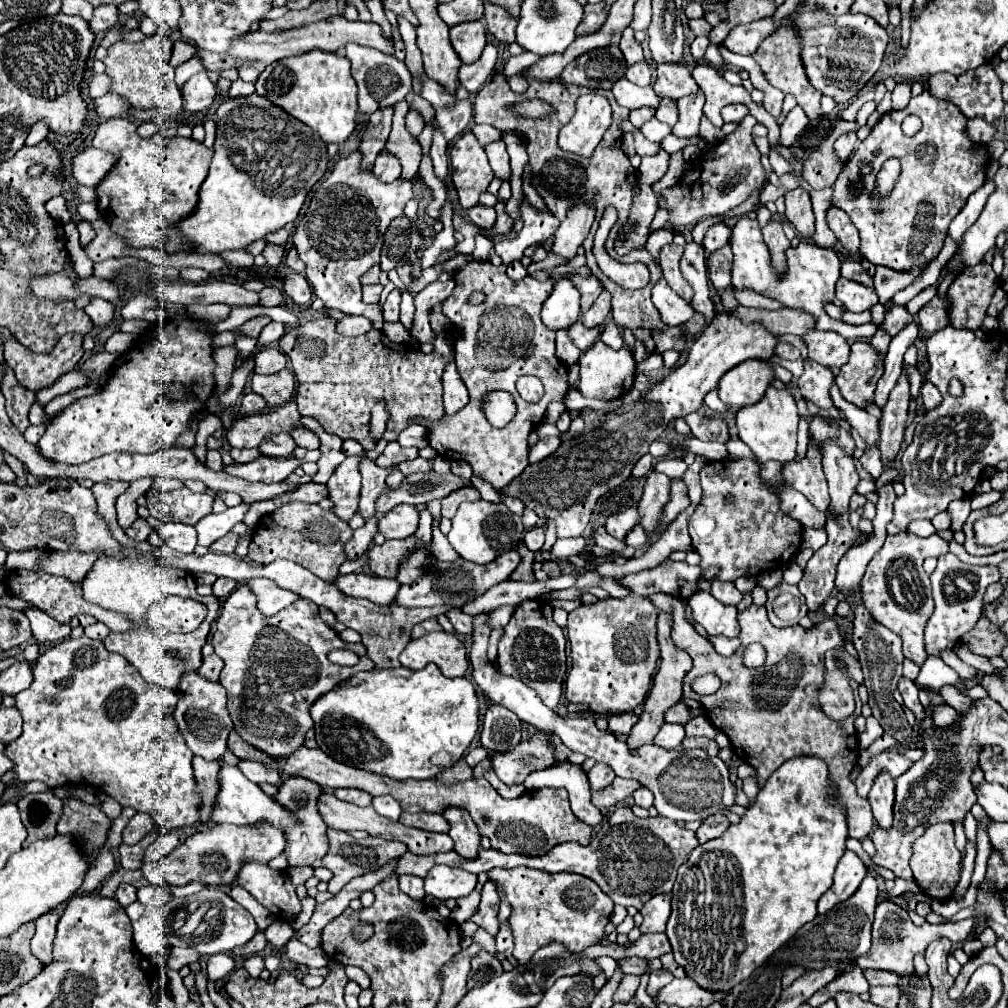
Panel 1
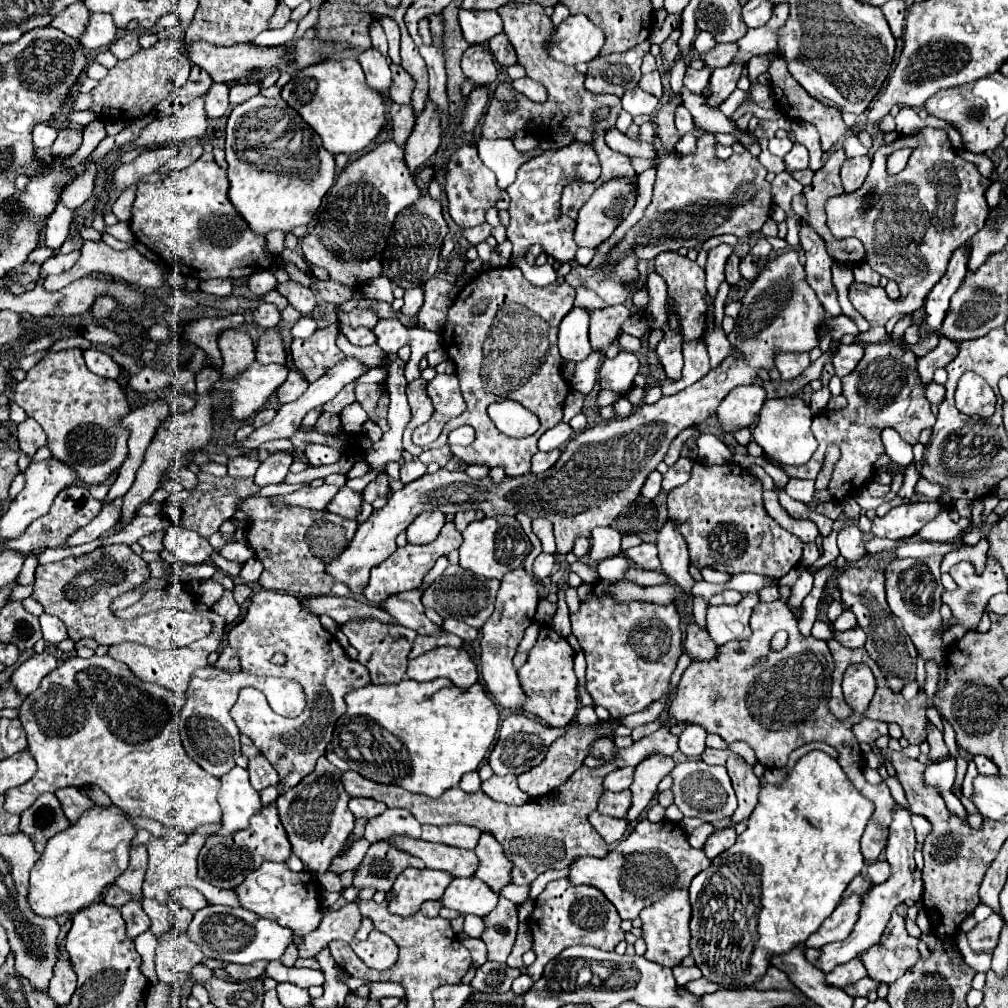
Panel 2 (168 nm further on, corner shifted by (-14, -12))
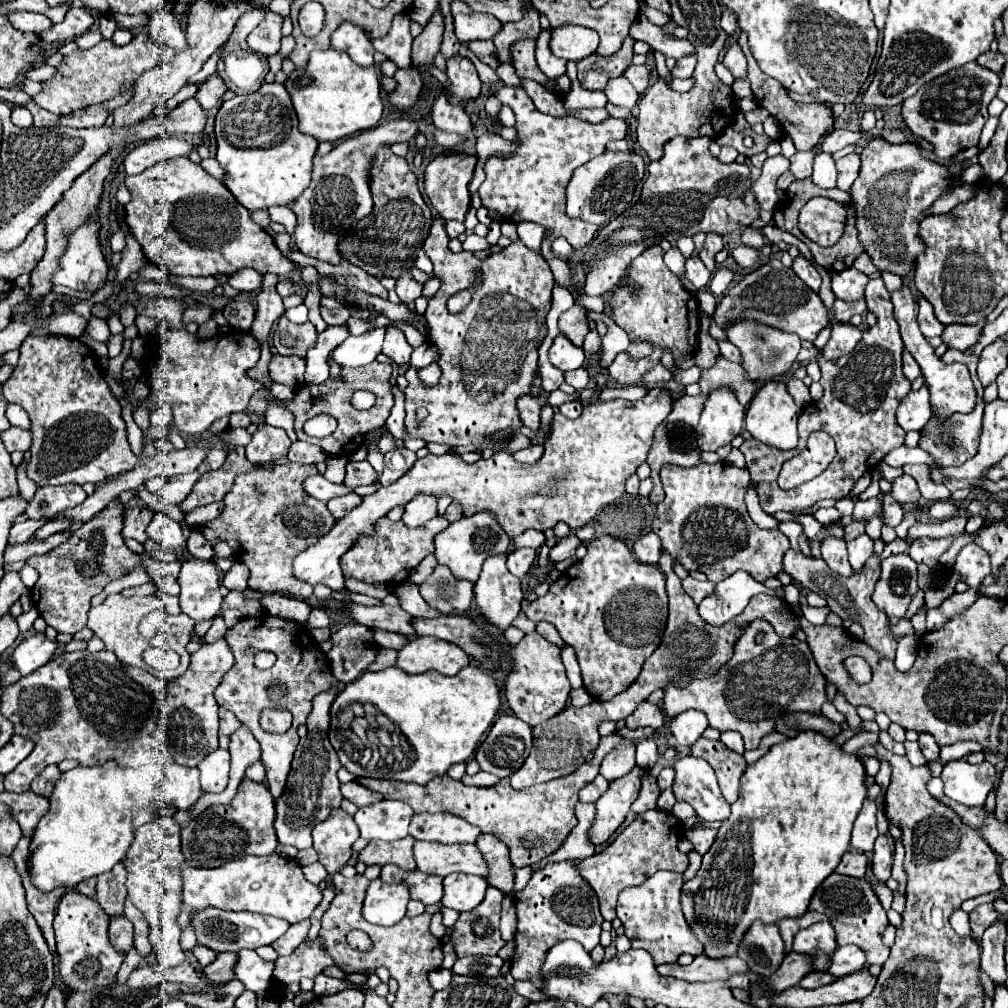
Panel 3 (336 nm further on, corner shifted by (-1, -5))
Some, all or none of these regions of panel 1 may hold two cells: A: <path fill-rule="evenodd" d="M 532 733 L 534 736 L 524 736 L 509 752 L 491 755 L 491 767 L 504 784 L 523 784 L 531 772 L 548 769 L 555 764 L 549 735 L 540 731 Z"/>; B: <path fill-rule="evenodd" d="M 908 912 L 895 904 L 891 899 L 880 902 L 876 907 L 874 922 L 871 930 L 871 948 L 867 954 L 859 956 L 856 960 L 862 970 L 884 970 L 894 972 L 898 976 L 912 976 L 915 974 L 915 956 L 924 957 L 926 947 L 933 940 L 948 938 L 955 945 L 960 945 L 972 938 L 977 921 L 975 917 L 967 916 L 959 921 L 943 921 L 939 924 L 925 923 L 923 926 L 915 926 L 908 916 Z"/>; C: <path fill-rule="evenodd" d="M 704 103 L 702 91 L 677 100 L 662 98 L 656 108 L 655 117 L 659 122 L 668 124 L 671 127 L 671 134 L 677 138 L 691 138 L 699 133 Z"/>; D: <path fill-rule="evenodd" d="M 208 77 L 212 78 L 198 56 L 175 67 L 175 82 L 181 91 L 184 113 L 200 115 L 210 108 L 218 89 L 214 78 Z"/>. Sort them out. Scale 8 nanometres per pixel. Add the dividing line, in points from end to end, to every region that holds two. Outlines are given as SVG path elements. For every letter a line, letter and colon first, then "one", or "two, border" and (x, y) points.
A: one
B: one
C: two, border (676, 100), (677, 117), (673, 127)
D: two, border (206, 72), (201, 71), (192, 75), (181, 86), (180, 90)

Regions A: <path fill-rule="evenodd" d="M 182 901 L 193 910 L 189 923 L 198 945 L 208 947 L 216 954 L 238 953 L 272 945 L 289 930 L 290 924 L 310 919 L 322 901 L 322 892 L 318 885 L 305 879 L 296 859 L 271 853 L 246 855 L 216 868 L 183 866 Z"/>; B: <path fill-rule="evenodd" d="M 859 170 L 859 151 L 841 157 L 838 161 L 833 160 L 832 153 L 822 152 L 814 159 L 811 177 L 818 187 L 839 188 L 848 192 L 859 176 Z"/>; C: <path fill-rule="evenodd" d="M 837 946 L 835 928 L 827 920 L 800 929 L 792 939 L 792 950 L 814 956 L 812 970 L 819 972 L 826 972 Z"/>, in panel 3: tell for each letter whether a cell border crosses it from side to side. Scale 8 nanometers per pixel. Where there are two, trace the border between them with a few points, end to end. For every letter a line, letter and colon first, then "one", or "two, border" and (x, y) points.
A: two, border (193, 911), (204, 906), (217, 906), (226, 910), (250, 910), (277, 916), (290, 923)
B: two, border (836, 161), (837, 174), (836, 187)
C: one

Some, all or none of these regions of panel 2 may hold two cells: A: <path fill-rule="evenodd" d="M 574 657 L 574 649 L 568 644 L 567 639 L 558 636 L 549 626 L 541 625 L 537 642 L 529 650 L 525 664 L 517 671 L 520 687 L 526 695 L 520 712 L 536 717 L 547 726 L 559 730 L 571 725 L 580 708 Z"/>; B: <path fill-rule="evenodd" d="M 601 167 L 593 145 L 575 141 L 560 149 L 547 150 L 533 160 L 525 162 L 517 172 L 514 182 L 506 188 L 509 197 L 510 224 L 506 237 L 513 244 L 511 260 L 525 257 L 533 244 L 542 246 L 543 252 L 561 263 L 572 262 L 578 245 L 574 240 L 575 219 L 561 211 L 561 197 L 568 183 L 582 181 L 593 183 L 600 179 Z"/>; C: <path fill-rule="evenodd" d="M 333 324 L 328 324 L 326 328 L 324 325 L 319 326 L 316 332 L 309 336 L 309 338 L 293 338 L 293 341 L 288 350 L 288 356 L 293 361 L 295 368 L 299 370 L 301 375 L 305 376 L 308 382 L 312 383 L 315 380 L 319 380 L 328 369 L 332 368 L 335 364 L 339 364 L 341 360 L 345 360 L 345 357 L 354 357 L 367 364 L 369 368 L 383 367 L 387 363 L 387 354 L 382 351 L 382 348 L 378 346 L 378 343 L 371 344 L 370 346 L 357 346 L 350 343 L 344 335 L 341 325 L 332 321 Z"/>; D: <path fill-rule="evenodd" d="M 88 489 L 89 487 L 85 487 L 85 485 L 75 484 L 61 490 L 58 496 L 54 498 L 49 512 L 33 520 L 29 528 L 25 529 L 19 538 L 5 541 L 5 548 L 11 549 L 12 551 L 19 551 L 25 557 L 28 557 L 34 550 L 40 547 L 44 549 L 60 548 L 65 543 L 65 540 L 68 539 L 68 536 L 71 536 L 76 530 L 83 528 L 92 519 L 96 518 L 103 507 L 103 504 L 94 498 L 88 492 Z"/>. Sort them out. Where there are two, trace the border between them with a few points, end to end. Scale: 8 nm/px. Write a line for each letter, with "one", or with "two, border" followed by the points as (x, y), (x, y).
A: one
B: one
C: two, border (338, 324), (336, 326), (335, 343), (345, 356)
D: one

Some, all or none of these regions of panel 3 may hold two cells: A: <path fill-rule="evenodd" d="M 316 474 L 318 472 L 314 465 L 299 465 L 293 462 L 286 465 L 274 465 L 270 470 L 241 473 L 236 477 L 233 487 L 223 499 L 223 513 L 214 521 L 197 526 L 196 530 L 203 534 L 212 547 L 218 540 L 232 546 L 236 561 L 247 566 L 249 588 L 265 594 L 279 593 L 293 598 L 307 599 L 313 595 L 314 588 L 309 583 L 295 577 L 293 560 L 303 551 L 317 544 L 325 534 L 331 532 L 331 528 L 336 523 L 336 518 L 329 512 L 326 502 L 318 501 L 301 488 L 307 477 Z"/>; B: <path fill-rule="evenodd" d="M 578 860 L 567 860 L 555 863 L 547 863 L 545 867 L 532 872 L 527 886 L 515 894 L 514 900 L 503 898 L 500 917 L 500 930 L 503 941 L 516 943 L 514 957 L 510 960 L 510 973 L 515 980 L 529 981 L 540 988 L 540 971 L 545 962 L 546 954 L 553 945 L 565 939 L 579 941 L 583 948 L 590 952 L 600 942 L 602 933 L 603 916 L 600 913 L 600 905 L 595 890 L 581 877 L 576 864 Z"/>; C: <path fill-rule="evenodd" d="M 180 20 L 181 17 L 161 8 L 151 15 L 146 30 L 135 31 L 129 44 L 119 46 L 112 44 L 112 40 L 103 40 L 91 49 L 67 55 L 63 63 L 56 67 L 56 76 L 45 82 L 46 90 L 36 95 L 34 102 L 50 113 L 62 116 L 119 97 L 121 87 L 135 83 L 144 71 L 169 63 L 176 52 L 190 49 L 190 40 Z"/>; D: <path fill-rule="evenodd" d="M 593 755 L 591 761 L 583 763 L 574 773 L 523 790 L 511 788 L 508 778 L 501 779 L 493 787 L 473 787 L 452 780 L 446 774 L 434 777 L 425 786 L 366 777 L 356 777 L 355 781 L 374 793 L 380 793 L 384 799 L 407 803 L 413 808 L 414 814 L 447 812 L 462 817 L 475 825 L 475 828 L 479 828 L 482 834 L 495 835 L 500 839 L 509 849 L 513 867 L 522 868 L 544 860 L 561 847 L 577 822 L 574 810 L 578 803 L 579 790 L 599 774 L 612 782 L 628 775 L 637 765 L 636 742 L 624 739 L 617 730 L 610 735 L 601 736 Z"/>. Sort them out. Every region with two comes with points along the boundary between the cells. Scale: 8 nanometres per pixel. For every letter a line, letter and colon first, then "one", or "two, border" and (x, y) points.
A: one
B: two, border (514, 900), (513, 906), (516, 919), (514, 939)
C: two, border (146, 30), (152, 40), (156, 43), (166, 44), (175, 52)
D: two, border (624, 740), (602, 759), (598, 770), (599, 773)

